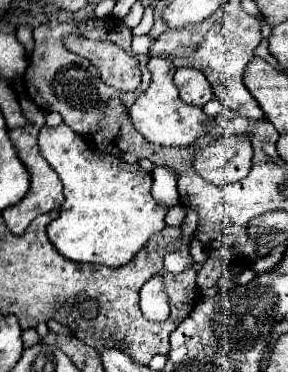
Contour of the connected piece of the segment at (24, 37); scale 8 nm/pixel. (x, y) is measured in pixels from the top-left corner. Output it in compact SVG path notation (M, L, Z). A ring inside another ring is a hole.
M17 26L17 40L23 44L25 54L29 56L33 52L33 34L29 26Z

